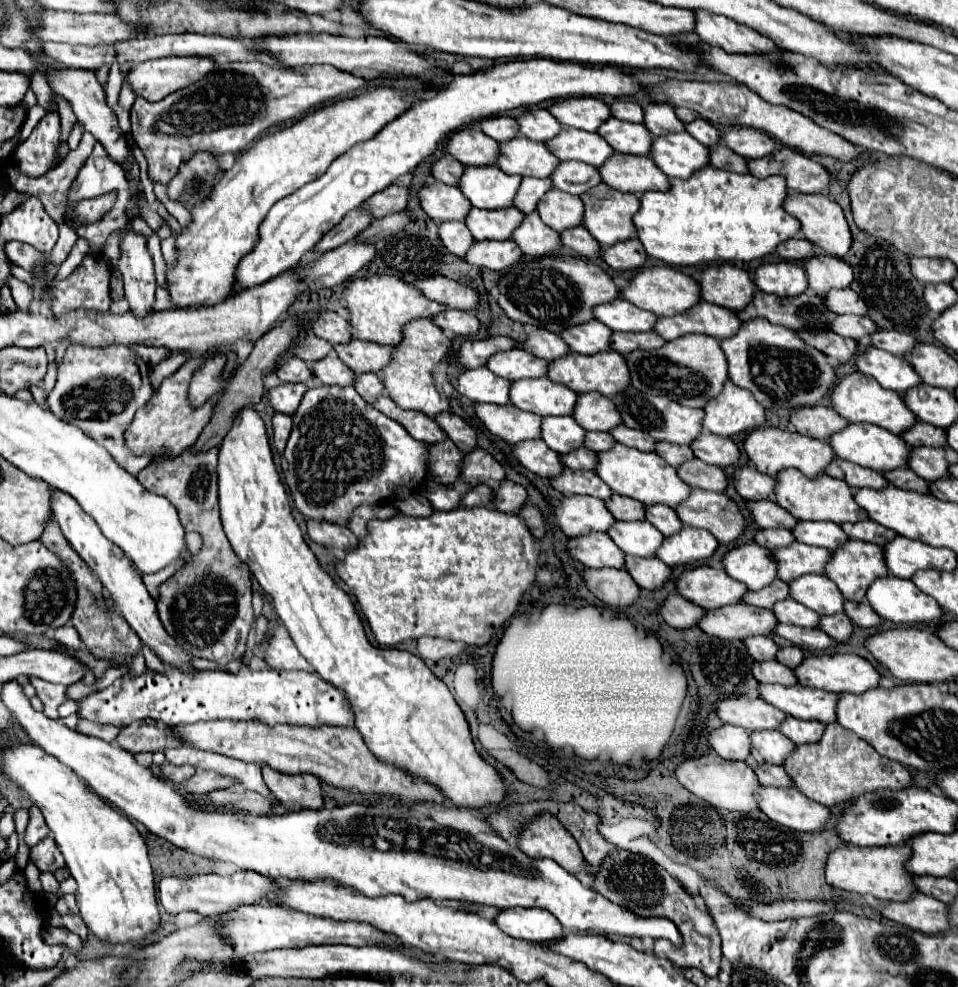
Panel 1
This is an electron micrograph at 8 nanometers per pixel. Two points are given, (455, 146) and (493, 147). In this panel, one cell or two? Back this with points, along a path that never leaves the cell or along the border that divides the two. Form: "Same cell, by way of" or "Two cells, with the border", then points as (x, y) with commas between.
Same cell, by way of (474, 144)

